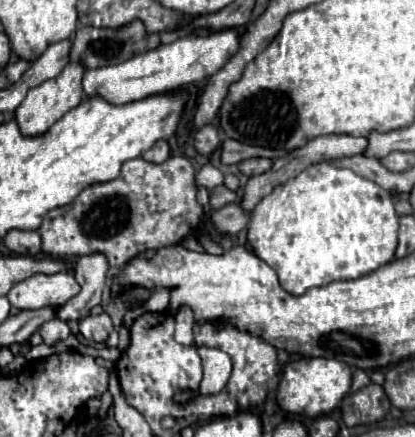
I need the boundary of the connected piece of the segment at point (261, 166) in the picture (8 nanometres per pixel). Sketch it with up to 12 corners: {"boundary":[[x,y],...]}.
{"boundary":[[247,159],[239,163],[245,175],[261,175],[273,167],[273,161]]}

